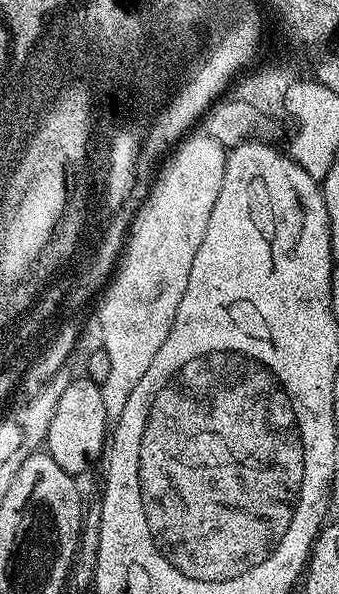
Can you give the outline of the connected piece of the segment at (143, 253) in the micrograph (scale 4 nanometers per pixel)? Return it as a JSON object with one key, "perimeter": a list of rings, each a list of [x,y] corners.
{"perimeter":[[[204,131],[187,136],[161,166],[157,174],[158,182],[151,187],[142,206],[137,206],[122,255],[109,278],[111,281],[106,294],[105,289],[101,294],[102,306],[98,309],[98,325],[102,328],[100,345],[108,351],[108,360],[112,366],[107,381],[101,385],[107,418],[117,419],[124,411],[136,383],[140,383],[152,359],[156,359],[156,351],[160,351],[164,339],[168,339],[168,331],[172,331],[180,299],[184,299],[184,287],[188,287],[192,259],[196,259],[200,239],[204,239],[204,231],[208,228],[208,215],[212,215],[212,207],[216,207],[216,195],[220,195],[220,187],[224,183],[227,152],[226,146],[216,143],[216,139]]]}

